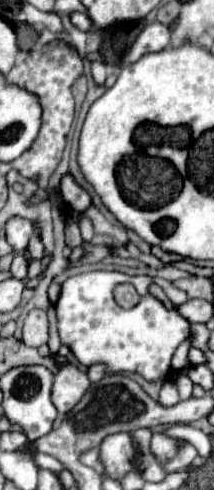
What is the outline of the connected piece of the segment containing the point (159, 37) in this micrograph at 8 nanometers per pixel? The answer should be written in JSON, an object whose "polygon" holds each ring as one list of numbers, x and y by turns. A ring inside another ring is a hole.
{"polygon":[[153,22,147,24,141,34,137,36,135,44,131,46,131,50,127,52,127,56,123,58,123,66,137,62,141,56,151,54,151,52,161,52,171,44,171,26,161,24,161,22]]}

